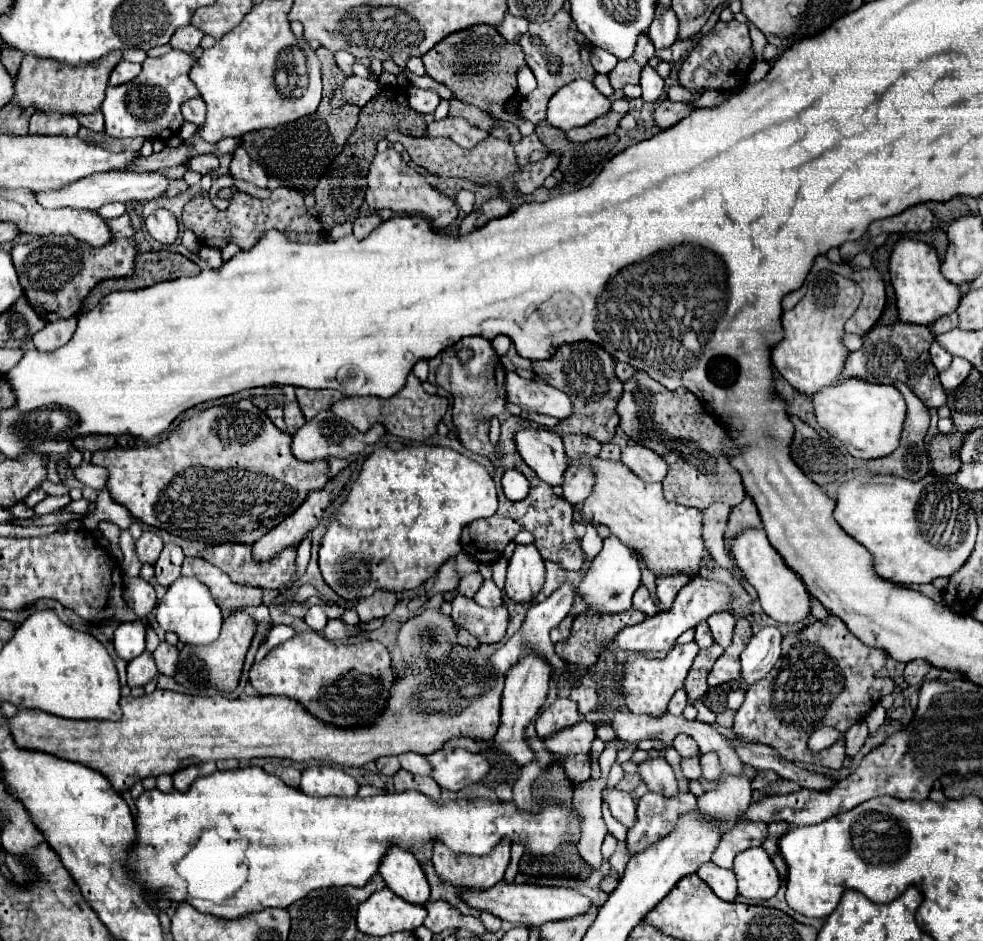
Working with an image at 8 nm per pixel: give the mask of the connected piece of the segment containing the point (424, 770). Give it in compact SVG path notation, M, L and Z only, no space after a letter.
M414 752L400 754L398 760L400 760L402 768L408 770L408 772L414 772L414 774L430 774L430 762L428 762L428 758L424 754L414 754Z

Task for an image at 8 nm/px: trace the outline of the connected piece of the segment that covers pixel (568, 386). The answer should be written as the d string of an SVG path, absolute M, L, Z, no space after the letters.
M586 340L576 344L562 344L548 360L532 362L534 374L538 374L538 378L542 378L546 384L570 394L570 400L576 408L572 418L562 420L554 428L556 432L560 432L562 436L568 432L584 432L588 436L594 436L602 444L612 440L620 424L616 414L616 400L622 392L622 382L616 378L614 366L614 358L600 344L592 344Z

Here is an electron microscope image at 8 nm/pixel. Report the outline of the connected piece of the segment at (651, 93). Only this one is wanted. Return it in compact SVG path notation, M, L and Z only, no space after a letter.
M646 66L644 74L640 78L640 86L642 86L642 102L644 104L656 104L664 92L664 80L656 74L654 68Z

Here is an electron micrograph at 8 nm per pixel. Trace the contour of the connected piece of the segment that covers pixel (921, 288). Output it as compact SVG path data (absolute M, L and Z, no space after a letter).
M902 238L890 256L890 282L896 292L896 306L900 322L932 326L938 318L952 314L960 304L960 292L956 284L946 280L940 272L940 260L934 248L924 242Z

